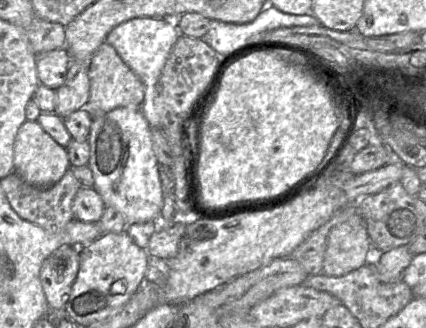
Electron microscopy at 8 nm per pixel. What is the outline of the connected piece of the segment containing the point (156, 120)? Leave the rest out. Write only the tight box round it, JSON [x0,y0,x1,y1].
[106,17,179,129]

